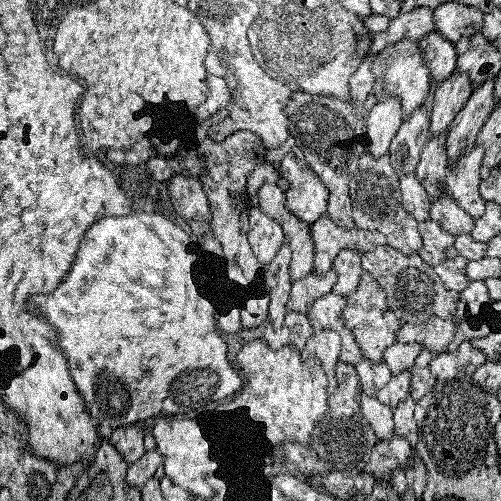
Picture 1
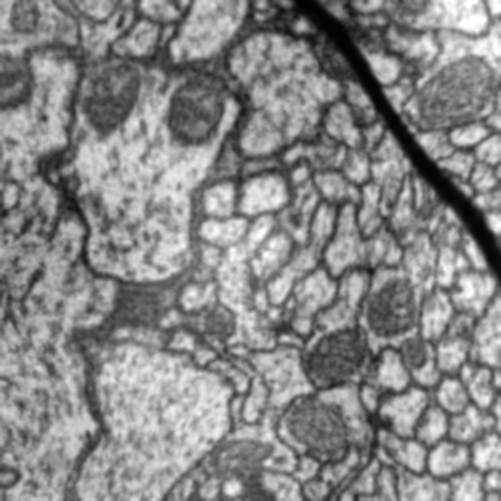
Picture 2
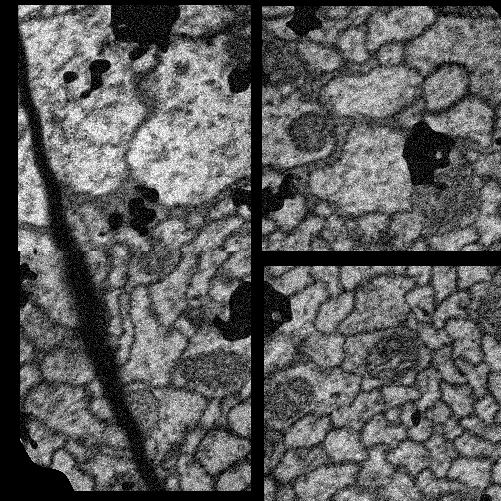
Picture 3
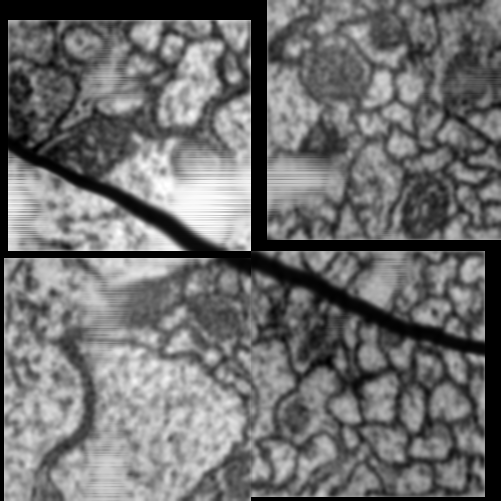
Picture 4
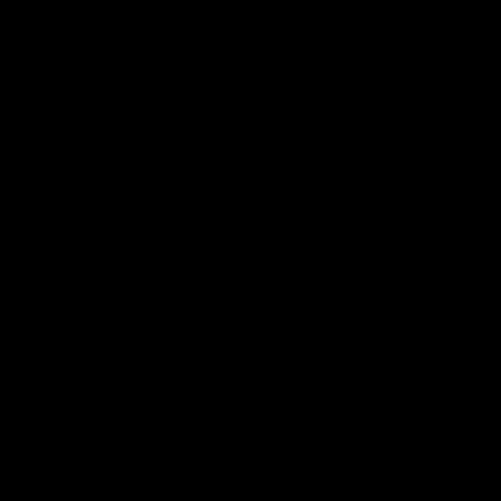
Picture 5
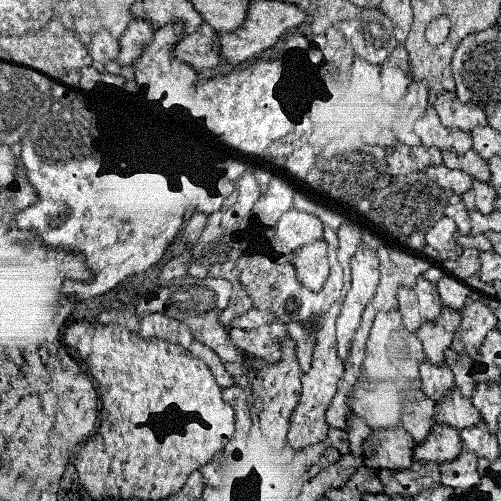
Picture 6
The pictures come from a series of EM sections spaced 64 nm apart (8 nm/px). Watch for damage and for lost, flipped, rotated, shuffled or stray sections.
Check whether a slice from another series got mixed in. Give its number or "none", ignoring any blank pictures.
none

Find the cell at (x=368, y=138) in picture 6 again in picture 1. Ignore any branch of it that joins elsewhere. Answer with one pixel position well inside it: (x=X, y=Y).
(x=400, y=356)

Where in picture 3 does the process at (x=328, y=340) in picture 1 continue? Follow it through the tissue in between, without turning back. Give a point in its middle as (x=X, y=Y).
(x=372, y=227)

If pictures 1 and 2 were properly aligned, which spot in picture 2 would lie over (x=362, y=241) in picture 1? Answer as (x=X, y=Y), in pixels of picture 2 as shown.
(x=381, y=253)

